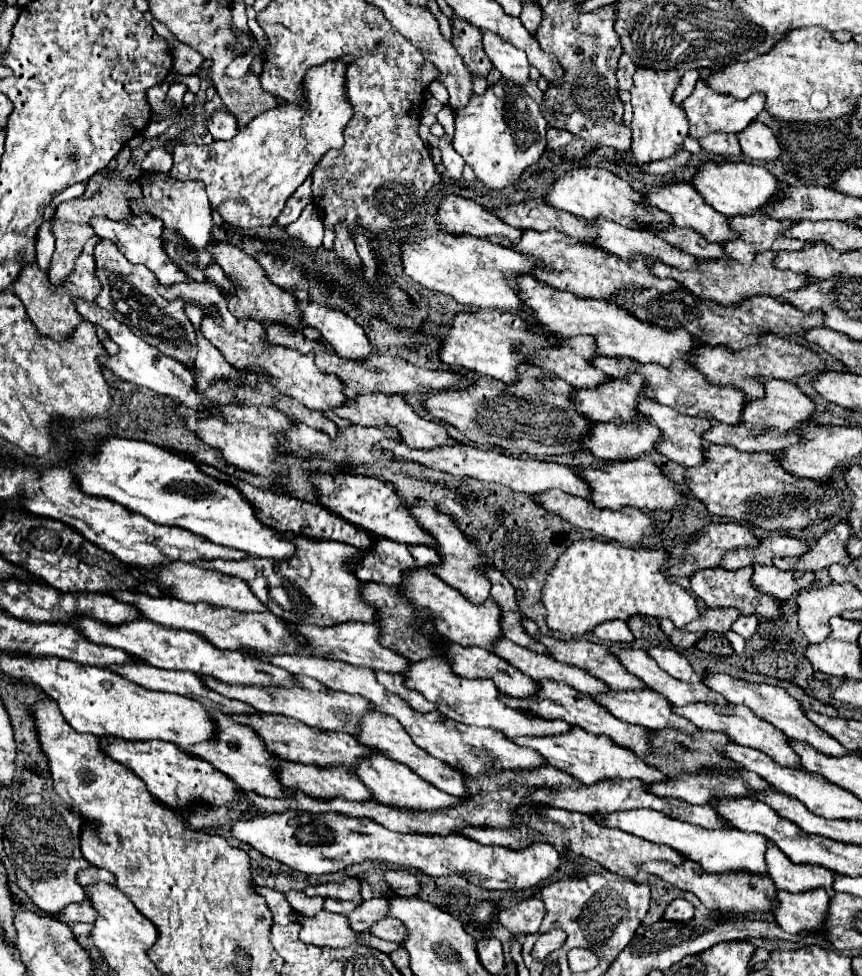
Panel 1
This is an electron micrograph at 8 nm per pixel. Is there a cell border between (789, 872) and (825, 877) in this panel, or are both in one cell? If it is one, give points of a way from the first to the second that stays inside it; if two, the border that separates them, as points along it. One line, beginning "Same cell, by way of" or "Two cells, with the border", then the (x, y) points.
Same cell, by way of (798, 874)

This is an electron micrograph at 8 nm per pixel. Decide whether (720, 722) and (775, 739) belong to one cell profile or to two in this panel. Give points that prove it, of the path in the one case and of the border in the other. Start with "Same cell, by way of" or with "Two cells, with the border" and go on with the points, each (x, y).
Same cell, by way of (763, 731)

